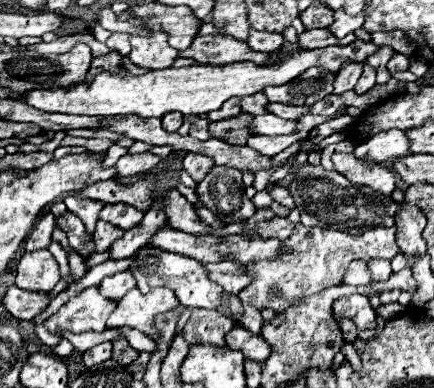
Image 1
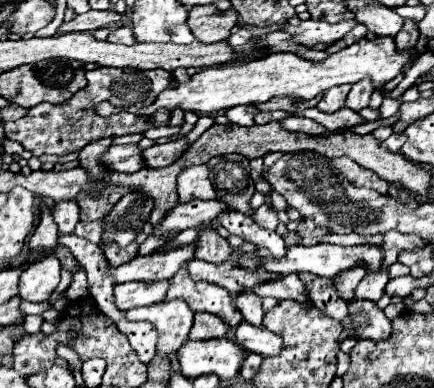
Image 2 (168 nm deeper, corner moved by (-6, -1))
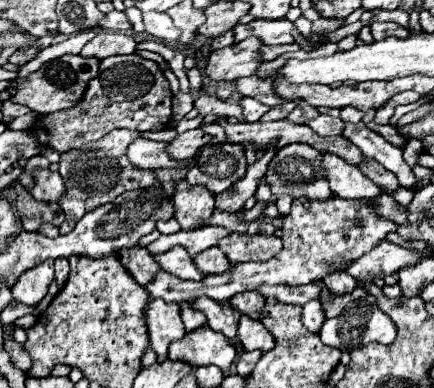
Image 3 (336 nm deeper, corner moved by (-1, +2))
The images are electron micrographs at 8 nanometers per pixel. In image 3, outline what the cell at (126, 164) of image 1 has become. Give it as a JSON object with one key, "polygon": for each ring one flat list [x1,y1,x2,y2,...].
{"polygon":[[195,128,195,130,189,130,189,132,183,132,179,134,171,144,169,144,169,154,177,160,185,160,185,158,193,158,197,156,197,152,207,144,211,142,213,136,203,132,201,128]]}

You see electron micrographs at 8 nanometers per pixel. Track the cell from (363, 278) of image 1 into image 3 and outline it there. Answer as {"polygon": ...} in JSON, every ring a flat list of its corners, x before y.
{"polygon":[[347,272,327,274,327,276,323,278,323,282,325,282,325,286,329,288,329,292,331,292,331,294,337,294,337,296,355,290,355,286,357,286,357,280,355,280,353,276,349,276]]}

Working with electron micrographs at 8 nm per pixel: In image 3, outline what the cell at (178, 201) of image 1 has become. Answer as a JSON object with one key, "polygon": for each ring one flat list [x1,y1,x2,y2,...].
{"polygon":[[207,248,207,252,203,250,201,254,197,254,193,258,193,264,199,268,199,272,203,274,223,274,231,264,227,260,227,256,217,248]]}

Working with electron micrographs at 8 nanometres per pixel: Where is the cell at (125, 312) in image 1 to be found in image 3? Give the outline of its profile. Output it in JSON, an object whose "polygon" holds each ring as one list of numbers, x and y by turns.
{"polygon":[[151,300,145,310,151,348,157,354,157,362,167,360,167,348,173,340,185,336,185,328,179,314,179,304,165,300]]}

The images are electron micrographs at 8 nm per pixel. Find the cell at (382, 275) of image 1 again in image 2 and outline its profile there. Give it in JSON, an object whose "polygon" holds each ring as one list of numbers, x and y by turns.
{"polygon":[[380,271,380,273,370,273,362,279,362,283,356,289,356,299,370,299,370,301,378,301,384,295,384,287,390,281,388,271]]}

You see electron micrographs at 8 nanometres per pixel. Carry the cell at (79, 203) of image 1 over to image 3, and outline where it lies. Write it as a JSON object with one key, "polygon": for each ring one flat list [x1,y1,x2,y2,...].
{"polygon":[[111,130,101,140,85,144,83,148,73,148,61,154,59,174,65,182,65,194,59,198,59,206,63,208,67,220,81,220,87,212,95,210,99,204,111,202,127,190,135,188,161,188,159,180,155,180,155,172,135,168,127,160,127,146,131,140,137,140,141,132,137,130]]}

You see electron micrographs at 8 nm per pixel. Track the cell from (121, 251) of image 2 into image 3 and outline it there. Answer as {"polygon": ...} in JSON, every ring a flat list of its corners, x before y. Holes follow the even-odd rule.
{"polygon":[[125,248,121,254,121,262,123,266,131,272,131,276,141,284,141,286,147,286,153,278,155,278,155,272,159,272,159,264,153,260,151,254,147,254,145,248],[147,268,149,268,149,278,147,278]]}

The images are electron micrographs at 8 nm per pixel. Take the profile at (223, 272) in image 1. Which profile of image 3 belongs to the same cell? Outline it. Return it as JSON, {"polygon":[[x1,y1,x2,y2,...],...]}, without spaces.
{"polygon":[[311,300,309,304,303,306,303,324,307,326,309,332,319,334,323,322,325,322,325,314,323,314,323,308,321,308,319,300]]}

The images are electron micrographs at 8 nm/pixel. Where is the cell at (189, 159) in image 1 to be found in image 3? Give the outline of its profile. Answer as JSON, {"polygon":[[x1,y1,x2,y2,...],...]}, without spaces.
{"polygon":[[191,186,185,192,175,192,173,196,175,220,183,230,195,230,207,224,213,214,215,202,213,194,205,186]]}

